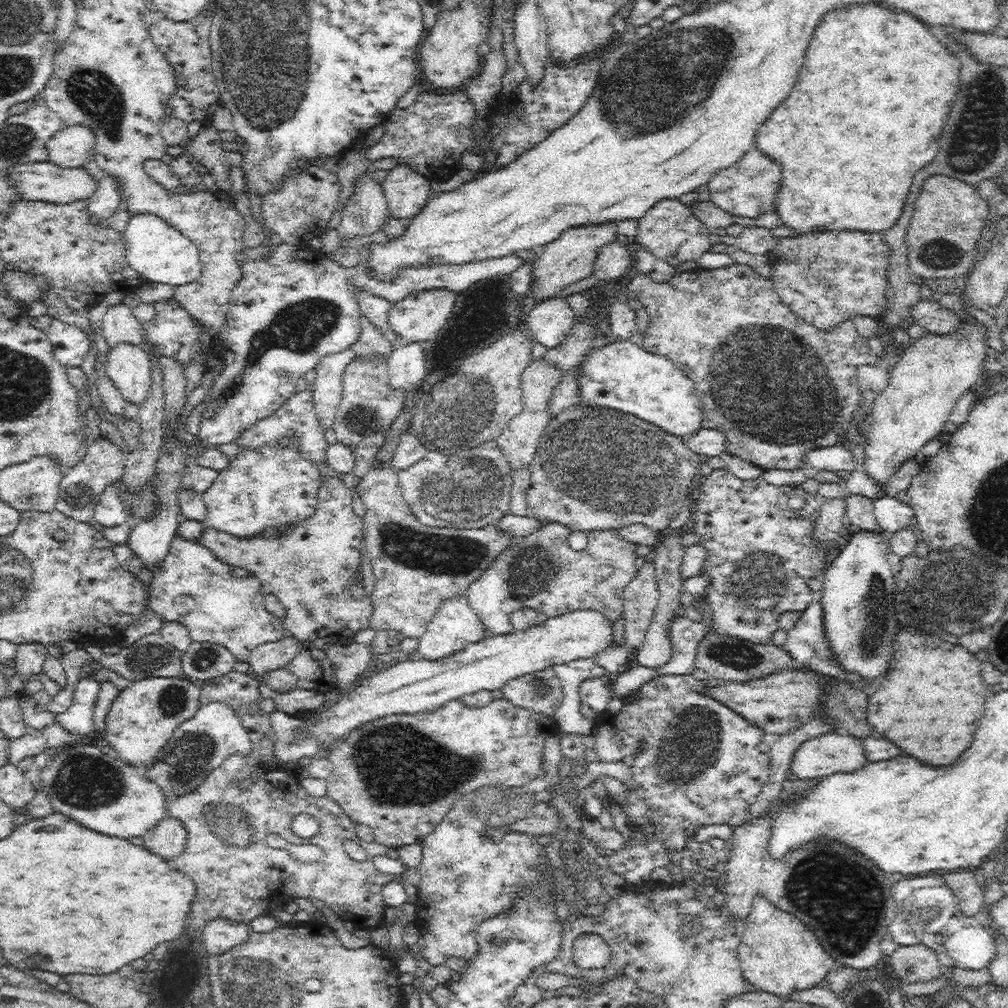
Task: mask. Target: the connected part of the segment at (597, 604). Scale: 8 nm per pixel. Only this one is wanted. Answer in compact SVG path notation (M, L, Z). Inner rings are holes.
M560 523L540 524L536 530L522 538L516 537L514 542L506 546L496 558L488 564L478 580L469 584L466 593L472 610L486 625L486 630L498 634L515 632L509 623L510 615L518 609L531 608L550 616L580 610L580 608L596 608L606 612L614 622L621 621L623 614L623 592L628 583L636 580L639 568L634 565L638 557L638 545L622 537L619 530L587 531L588 545L583 550L573 550L568 542L574 528Z

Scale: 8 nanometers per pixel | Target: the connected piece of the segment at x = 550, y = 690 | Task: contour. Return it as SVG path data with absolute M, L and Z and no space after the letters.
M552 667L509 680L501 687L512 704L553 714L560 706L562 691Z

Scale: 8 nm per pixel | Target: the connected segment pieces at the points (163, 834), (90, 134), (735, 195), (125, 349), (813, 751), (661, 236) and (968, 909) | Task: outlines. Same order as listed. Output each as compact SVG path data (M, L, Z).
M166 817L151 831L142 835L142 846L164 860L174 860L186 848L186 829L182 821Z
M90 124L61 128L47 144L49 160L68 168L84 166L95 158L96 137Z
M756 146L745 151L744 156L732 166L723 168L711 176L708 182L711 200L727 213L756 220L766 212L779 210L779 194L782 182L782 164L774 158L756 150Z
M120 340L110 346L103 358L104 375L122 393L126 401L142 402L149 390L150 365L143 343Z
M832 733L820 736L804 742L804 745L794 756L791 772L795 772L798 779L818 778L823 779L828 775L838 775L840 773L853 773L868 766L868 755L866 747L859 737L847 735L845 733Z
M678 197L662 198L649 208L636 224L636 242L653 256L675 267L687 261L696 261L708 253L711 242L708 238L712 233L693 211L693 206L682 204Z
M955 870L944 874L944 879L958 899L961 911L973 917L982 908L984 900L983 887L975 879L974 874L967 871Z

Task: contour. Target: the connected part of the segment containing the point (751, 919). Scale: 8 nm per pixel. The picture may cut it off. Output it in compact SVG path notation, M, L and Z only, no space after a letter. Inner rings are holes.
M756 892L752 896L750 912L743 934L742 944L739 946L739 961L744 976L754 985L756 991L767 990L774 994L792 996L793 991L820 985L824 974L833 966L834 959L828 954L823 941L803 920L796 918L787 910L774 904L763 892Z

